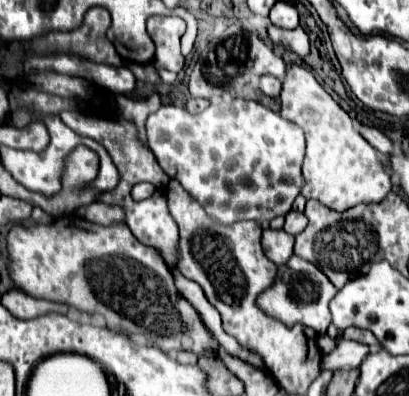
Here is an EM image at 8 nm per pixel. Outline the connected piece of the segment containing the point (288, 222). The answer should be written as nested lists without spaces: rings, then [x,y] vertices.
[[[289,212],[287,216],[285,216],[285,232],[287,234],[291,234],[291,236],[295,236],[295,234],[299,234],[301,230],[305,230],[305,226],[307,226],[307,218],[305,218],[305,214],[301,214],[301,212]]]

